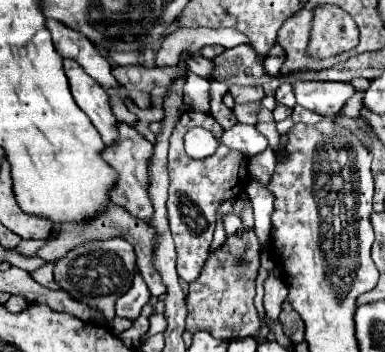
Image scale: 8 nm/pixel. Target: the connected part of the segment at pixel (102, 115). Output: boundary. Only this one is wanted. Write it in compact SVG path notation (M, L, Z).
M65 58L63 66L77 106L89 116L103 142L113 144L117 140L117 118L111 112L107 92L101 90L101 86L97 86L97 82L93 82L93 78L89 78L89 74L85 74L81 66L77 66L77 62Z

